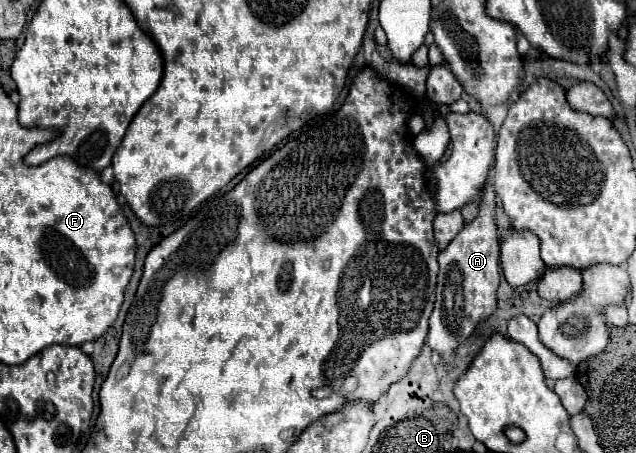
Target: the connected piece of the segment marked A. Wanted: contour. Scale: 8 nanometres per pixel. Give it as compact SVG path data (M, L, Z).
M491 183L483 185L479 195L479 213L477 217L467 223L455 239L439 253L439 273L437 273L437 289L435 289L435 309L429 319L429 347L437 351L447 363L453 359L453 353L459 343L463 343L475 329L475 325L489 317L497 307L497 287L499 287L499 237L497 237L497 225L495 225L495 191Z

